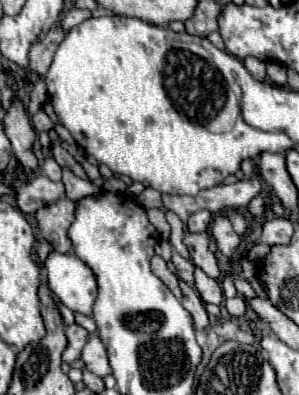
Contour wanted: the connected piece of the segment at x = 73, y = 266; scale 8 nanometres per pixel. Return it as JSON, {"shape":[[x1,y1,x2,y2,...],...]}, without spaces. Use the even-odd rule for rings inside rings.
{"shape":[[51,252,45,260,51,292,73,312,91,316,97,296,97,282,91,268,75,254]]}

